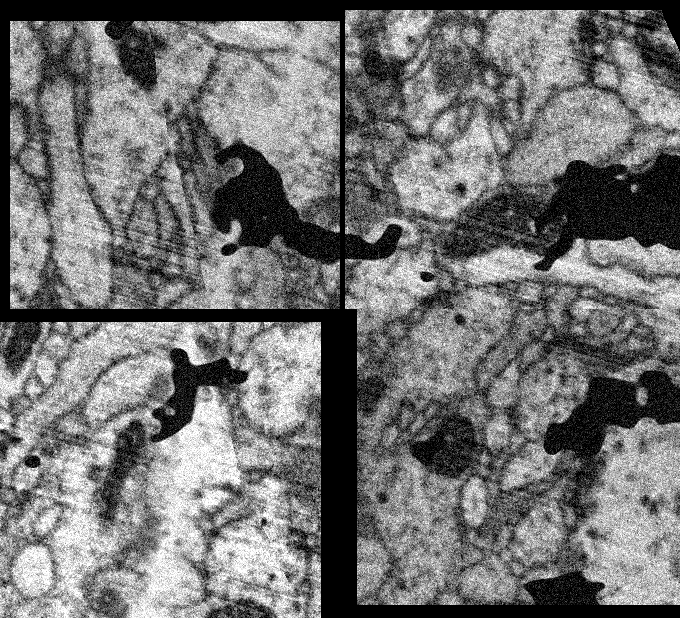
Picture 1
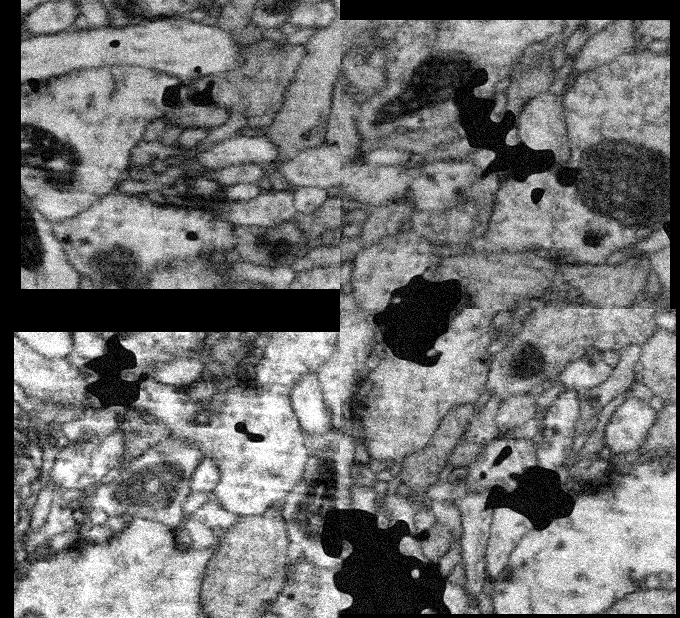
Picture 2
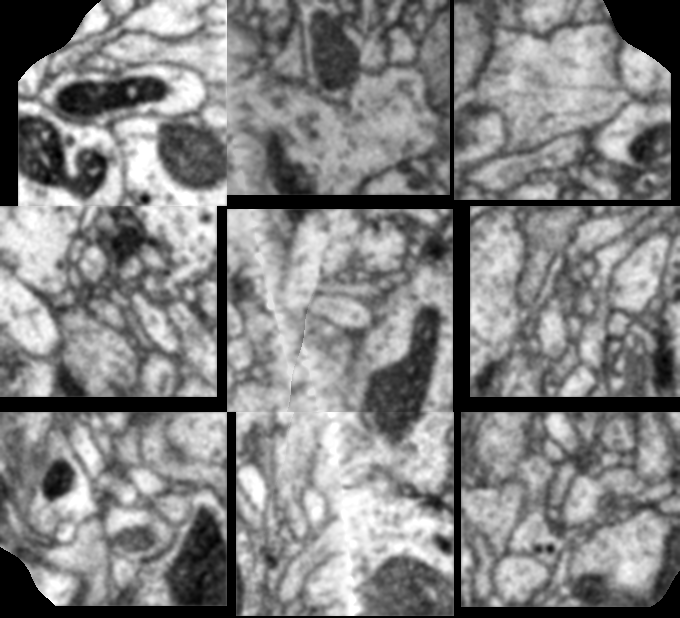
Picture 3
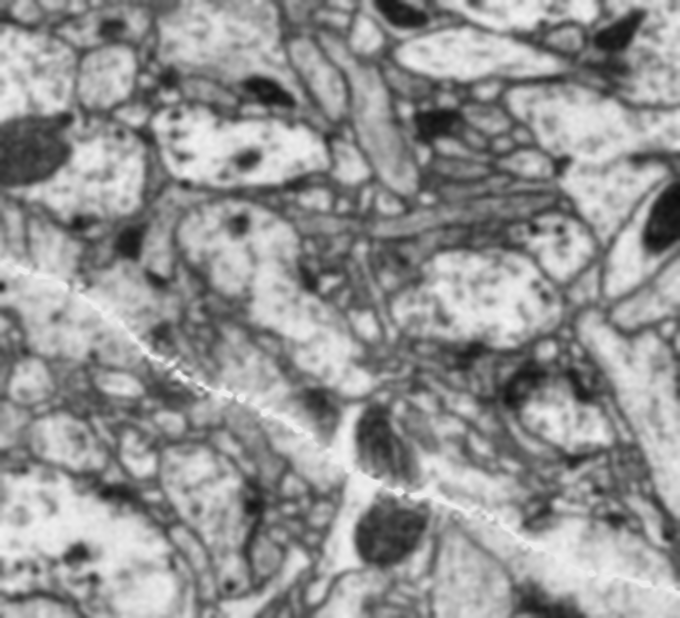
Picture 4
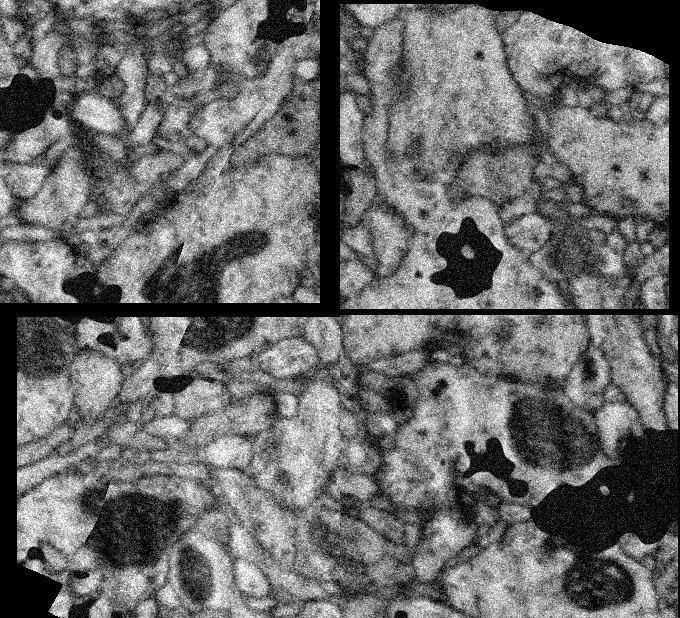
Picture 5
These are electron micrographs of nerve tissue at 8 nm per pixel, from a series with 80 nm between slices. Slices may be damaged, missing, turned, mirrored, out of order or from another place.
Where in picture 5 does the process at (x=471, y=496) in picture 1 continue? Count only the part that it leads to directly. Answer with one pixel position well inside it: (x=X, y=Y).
(x=93, y=111)

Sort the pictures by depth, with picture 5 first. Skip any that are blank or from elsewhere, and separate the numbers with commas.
5, 3, 2, 1, 4

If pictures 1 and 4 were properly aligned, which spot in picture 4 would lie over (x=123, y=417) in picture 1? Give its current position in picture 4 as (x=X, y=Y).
(x=288, y=86)

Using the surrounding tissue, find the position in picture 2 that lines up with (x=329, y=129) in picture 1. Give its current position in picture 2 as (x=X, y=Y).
(x=174, y=353)

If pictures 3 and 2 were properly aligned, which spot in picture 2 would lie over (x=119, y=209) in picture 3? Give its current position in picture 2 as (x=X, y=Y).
(x=143, y=190)

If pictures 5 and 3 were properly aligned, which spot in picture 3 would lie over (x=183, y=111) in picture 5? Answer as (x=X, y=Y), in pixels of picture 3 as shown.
(x=568, y=355)

